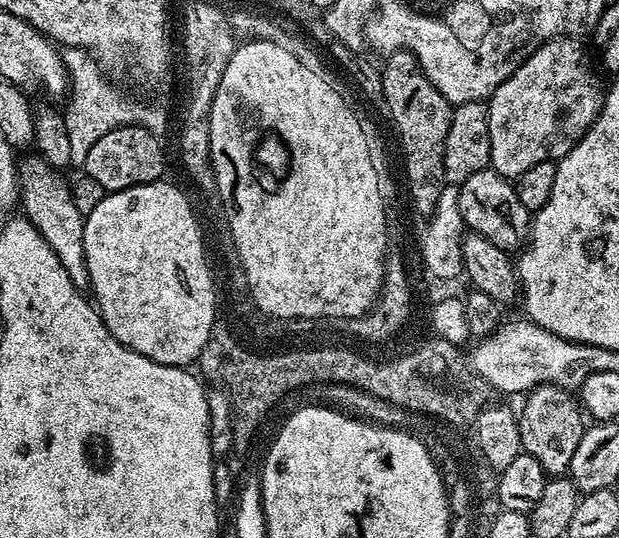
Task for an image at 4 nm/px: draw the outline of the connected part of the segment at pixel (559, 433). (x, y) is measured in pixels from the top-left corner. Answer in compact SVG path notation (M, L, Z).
M542 384L532 388L524 400L527 401L524 402L523 409L520 407L517 412L522 451L537 458L548 477L564 475L569 462L573 462L577 442L581 442L585 429L585 416L580 401L568 389L558 388L555 384Z

